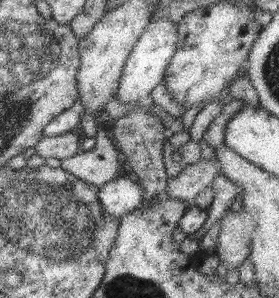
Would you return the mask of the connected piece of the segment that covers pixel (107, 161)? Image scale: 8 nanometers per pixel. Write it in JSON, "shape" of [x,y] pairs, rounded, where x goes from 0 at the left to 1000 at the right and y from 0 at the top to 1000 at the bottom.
{"shape":[[[376,362],[355,369],[341,396],[355,423],[341,456],[341,493],[308,510],[287,507],[262,527],[222,534],[215,564],[358,638],[369,621],[434,591],[452,557],[434,530],[434,507],[419,503],[405,473],[384,456]]]}

